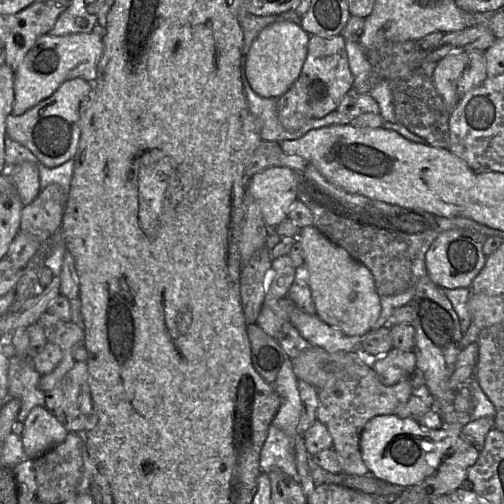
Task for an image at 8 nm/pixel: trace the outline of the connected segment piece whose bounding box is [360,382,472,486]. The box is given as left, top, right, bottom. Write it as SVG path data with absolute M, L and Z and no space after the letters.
M468 382L456 390L453 407L458 421L443 425L440 429L429 429L413 419L400 418L397 415L380 415L367 422L360 435L360 449L370 474L378 480L401 486L422 483L436 470L470 420L472 402Z

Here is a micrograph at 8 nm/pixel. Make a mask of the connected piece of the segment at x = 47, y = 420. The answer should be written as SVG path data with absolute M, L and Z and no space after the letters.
M35 406L23 422L23 448L29 459L36 459L62 443L68 431L44 406Z

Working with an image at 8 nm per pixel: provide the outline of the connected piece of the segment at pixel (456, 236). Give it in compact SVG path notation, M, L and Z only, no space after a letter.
M451 229L440 233L426 253L427 275L442 289L469 289L485 265L483 244L486 238L483 234L466 229Z

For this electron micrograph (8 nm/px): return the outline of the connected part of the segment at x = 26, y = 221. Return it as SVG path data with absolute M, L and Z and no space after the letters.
M50 184L22 209L19 232L35 235L40 245L48 243L59 231L65 207L65 193L57 184Z

